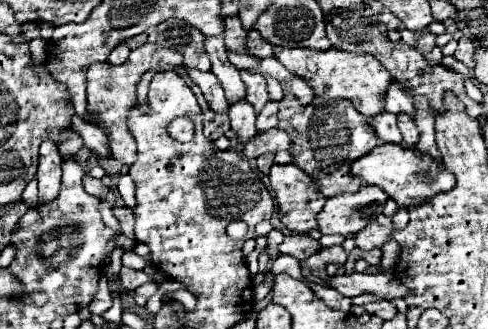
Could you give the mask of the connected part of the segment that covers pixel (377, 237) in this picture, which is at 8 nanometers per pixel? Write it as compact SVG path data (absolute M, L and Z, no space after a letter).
M379 214L377 220L369 222L369 226L365 226L361 232L355 234L355 244L361 250L373 250L373 248L381 248L385 242L389 242L393 238L393 220L385 214Z

